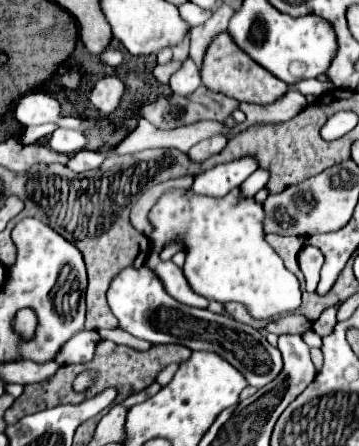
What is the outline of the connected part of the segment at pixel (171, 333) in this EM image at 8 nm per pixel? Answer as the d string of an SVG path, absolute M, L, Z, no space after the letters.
M147 265L139 269L127 267L119 271L111 279L107 301L113 315L119 319L119 327L125 329L127 333L139 339L145 339L153 345L155 343L181 343L193 351L195 349L215 351L223 355L223 359L227 359L231 365L235 365L237 371L253 387L265 387L279 375L283 367L279 349L271 347L257 329L243 325L231 317L215 315L209 309L195 309L195 307L187 307L175 301L169 293L165 293L163 283Z

